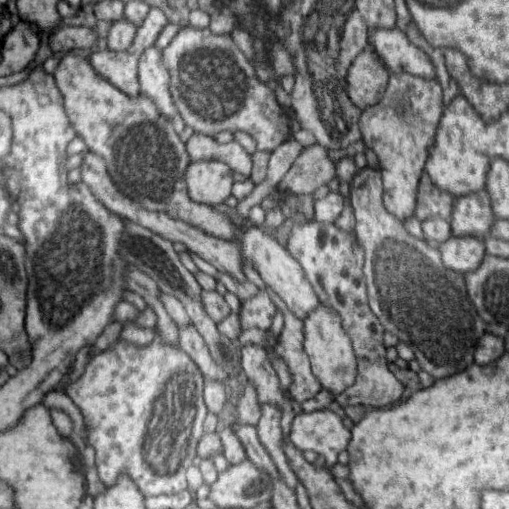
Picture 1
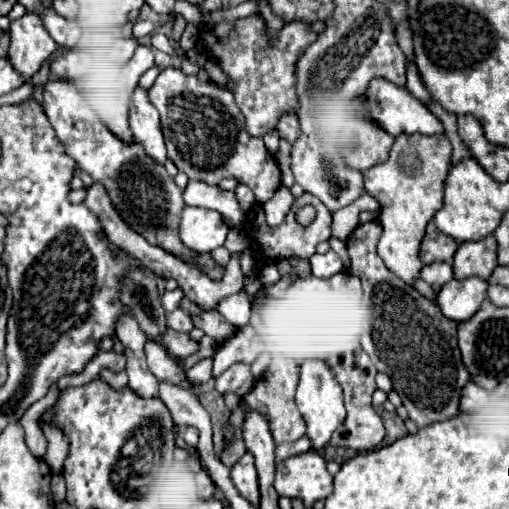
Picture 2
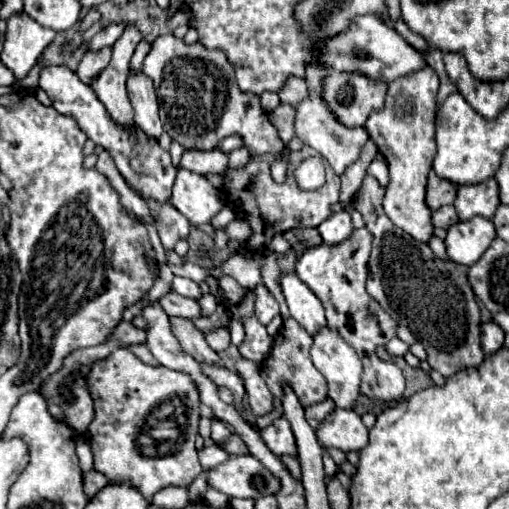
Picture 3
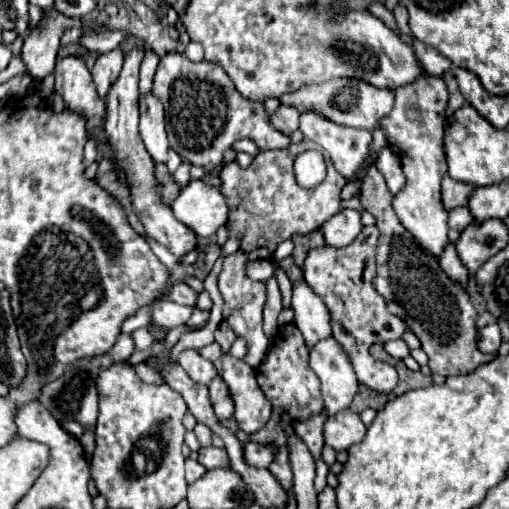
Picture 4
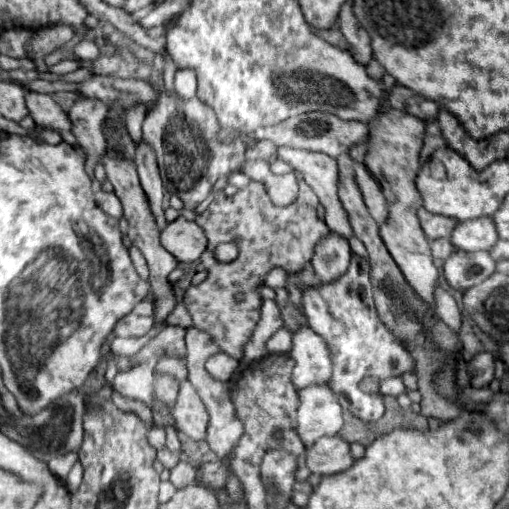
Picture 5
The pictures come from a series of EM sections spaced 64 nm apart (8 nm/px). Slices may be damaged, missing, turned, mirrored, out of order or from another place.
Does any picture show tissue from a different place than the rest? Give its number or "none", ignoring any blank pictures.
none

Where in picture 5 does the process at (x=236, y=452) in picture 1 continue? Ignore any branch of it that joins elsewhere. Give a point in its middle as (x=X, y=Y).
(x=183, y=475)

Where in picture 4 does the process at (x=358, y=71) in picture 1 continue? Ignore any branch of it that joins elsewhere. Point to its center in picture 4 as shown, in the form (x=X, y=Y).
(x=360, y=105)

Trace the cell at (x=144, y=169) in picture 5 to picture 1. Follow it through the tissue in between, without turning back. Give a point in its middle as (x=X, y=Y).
(x=154, y=82)

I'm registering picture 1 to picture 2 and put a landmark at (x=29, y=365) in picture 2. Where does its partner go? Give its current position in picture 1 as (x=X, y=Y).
(x=53, y=345)

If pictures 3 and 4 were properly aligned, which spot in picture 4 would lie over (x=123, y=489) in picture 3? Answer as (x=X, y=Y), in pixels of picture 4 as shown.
(x=122, y=504)

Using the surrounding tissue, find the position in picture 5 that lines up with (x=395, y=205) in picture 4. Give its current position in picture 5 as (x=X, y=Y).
(x=376, y=229)

